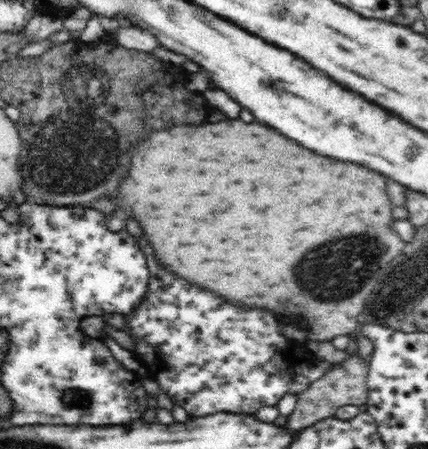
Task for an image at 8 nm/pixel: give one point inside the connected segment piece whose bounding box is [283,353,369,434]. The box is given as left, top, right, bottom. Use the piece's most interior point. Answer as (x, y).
(345, 384)

